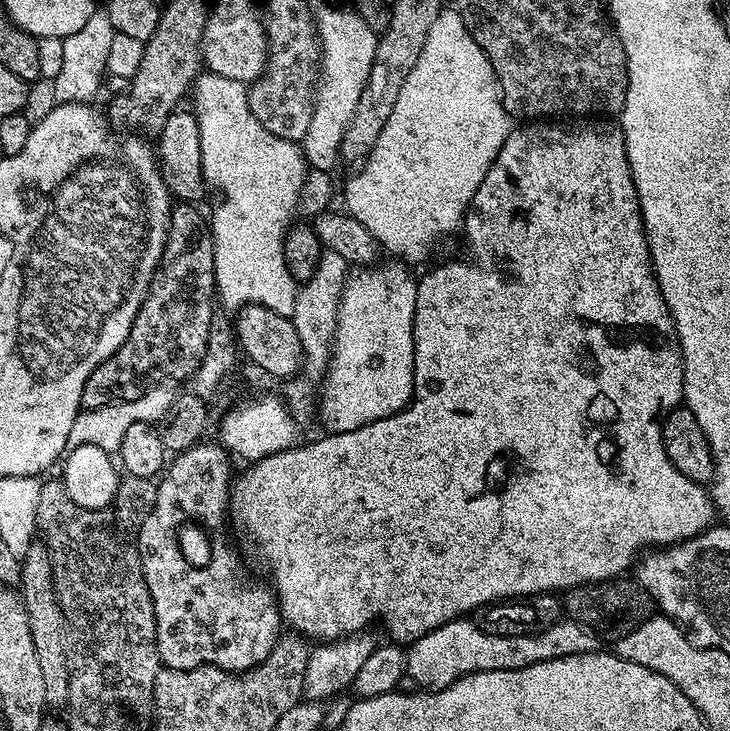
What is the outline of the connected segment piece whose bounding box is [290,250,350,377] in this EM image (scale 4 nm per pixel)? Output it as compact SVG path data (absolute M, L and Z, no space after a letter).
M325 250L318 262L318 270L314 270L314 278L299 285L291 314L294 330L298 330L298 342L302 353L302 364L312 376L319 377L327 373L332 358L332 344L336 340L336 319L340 317L340 299L344 293L344 285L348 282L350 265L342 254L334 254Z

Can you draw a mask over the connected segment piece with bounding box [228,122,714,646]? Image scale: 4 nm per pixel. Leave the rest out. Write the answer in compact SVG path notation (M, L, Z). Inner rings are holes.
M532 122L532 123L529 123L529 124L528 124L528 125L527 125L527 126L520 126L520 127L524 127L524 128L516 128L516 127L513 127L513 128L512 128L512 129L511 129L511 131L509 131L509 134L508 134L508 137L506 137L506 138L505 138L505 139L504 139L504 144L503 144L503 146L501 146L501 148L500 148L500 149L499 149L499 150L498 150L498 154L497 154L497 155L496 155L496 160L495 160L495 161L494 161L494 163L492 163L492 165L491 165L491 166L490 166L490 170L489 170L489 171L488 171L488 173L487 173L487 174L486 174L486 178L482 178L482 182L481 182L481 183L480 183L480 188L479 188L479 190L478 190L478 191L476 191L476 193L475 193L475 194L474 194L474 198L473 198L473 199L472 199L472 202L471 202L471 204L469 204L469 205L468 205L468 211L467 211L467 212L465 212L465 214L464 214L464 218L463 218L463 221L462 221L462 233L463 233L463 232L464 232L464 236L465 236L465 238L466 238L466 239L468 239L468 256L469 256L469 258L470 258L470 259L472 259L472 260L452 260L452 261L450 261L450 262L449 262L449 264L440 264L440 265L438 265L438 266L437 266L437 268L432 268L432 267L429 267L429 268L428 268L428 269L427 269L427 271L428 271L428 270L429 270L429 272L428 272L428 273L426 273L426 274L425 274L425 276L424 276L424 277L423 277L423 276L422 276L422 275L421 275L421 276L420 276L420 277L419 277L419 279L417 279L417 281L416 281L416 301L415 301L415 302L414 302L414 370L415 370L415 371L416 371L416 372L415 372L415 373L414 373L414 382L413 382L413 383L412 383L412 398L411 398L411 401L410 401L410 403L409 403L409 405L408 405L408 407L407 407L407 408L405 408L405 409L404 409L404 411L402 411L402 412L397 412L397 413L396 413L396 415L395 415L395 416L387 416L387 417L386 417L386 418L382 418L382 419L381 419L381 420L379 420L379 421L378 421L378 422L370 422L370 423L369 423L369 424L367 424L367 425L366 425L366 426L362 426L362 427L361 427L361 428L359 428L359 429L358 429L358 430L350 430L350 431L349 431L349 432L333 432L333 433L331 433L331 434L324 434L324 437L322 437L322 438L321 438L321 440L316 440L316 441L314 441L314 442L313 442L313 444L308 444L308 445L306 445L306 446L305 446L305 448L300 448L300 447L301 447L301 446L293 446L293 447L291 447L291 448L287 448L287 450L286 450L286 451L284 451L284 452L279 452L279 453L278 453L278 454L270 454L270 455L269 455L269 456L267 456L267 457L266 457L266 458L262 458L262 459L261 459L261 460L254 460L254 461L251 461L251 463L249 463L249 464L248 464L248 465L247 465L247 467L245 467L245 468L248 468L248 469L246 469L246 470L245 470L245 472L244 472L244 473L242 473L242 474L241 474L241 476L240 476L240 473L239 473L239 475L237 475L237 476L236 476L236 477L235 477L235 479L233 479L233 481L232 481L232 483L231 483L231 485L230 485L230 495L229 495L229 498L228 498L228 516L229 516L229 517L230 517L230 521L231 521L231 520L232 520L232 524L233 524L233 526L234 526L234 527L236 527L236 528L237 528L237 530L238 530L238 531L240 531L240 532L241 532L241 534L242 534L242 535L244 535L244 536L245 536L245 538L246 538L246 539L248 539L248 540L249 540L249 542L250 542L250 543L252 543L252 544L253 544L253 546L254 546L254 547L256 547L256 552L257 552L257 554L258 554L258 555L260 555L260 556L261 556L261 558L262 558L262 559L264 559L264 560L265 560L265 562L266 562L266 563L268 563L268 572L269 572L269 574L270 574L270 575L272 575L272 580L271 580L271 579L270 579L270 584L271 584L271 587L272 587L272 588L273 588L273 589L274 589L274 593L275 593L275 597L276 597L276 599L277 599L277 601L278 601L278 603L279 603L279 607L280 607L280 615L281 615L281 617L282 617L282 620L283 620L283 623L284 623L284 624L285 624L285 625L287 625L287 627L288 627L288 624L289 624L289 626L290 626L290 627L292 627L292 628L293 628L293 630L294 630L294 631L296 631L296 632L293 632L293 633L296 633L296 634L299 634L299 635L300 635L300 636L301 636L301 637L304 637L304 638L307 638L307 639L308 639L308 640L309 640L309 641L311 641L311 640L310 640L310 639L312 639L312 640L314 640L314 641L312 641L312 642L327 642L327 641L330 641L330 640L341 640L341 638L343 638L343 636L353 636L353 634L354 634L354 633L355 633L355 632L362 632L362 631L365 631L365 629L367 629L367 628L368 628L368 627L369 627L369 626L372 626L372 625L368 625L368 624L372 624L372 623L374 623L374 622L375 622L375 620L384 620L384 624L385 624L385 626L386 626L386 627L388 627L388 632L389 632L389 634L390 634L390 635L392 635L392 636L393 636L393 638L394 638L394 639L396 639L396 640L397 640L397 641L396 641L396 640L393 640L393 641L395 641L395 643L396 643L396 644L397 644L397 645L400 645L400 646L408 646L408 645L411 645L411 643L412 643L412 641L413 641L413 640L417 640L417 639L418 639L418 638L422 638L422 637L423 637L423 636L425 636L425 635L426 635L426 634L430 634L430 630L434 630L434 629L435 629L435 628L437 628L437 627L438 627L438 626L442 626L442 625L443 625L443 624L445 624L445 623L446 623L446 622L450 622L450 621L451 621L451 620L459 620L459 619L461 619L461 618L464 618L464 617L467 617L467 616L468 616L468 615L469 615L469 614L472 614L472 613L475 613L475 611L476 611L476 609L478 609L478 608L483 608L483 607L484 607L484 605L485 605L485 604L495 604L495 603L497 603L497 602L499 602L499 601L502 601L502 600L510 600L510 599L513 599L513 598L536 598L536 597L539 597L539 596L540 596L540 595L541 595L541 594L552 594L552 593L555 593L555 592L556 592L556 591L557 591L557 590L567 590L567 589L570 589L570 588L579 588L579 587L580 587L580 585L582 585L582 584L599 584L599 583L601 583L601 582L607 582L607 581L609 581L609 580L614 580L614 579L617 579L617 578L620 578L620 577L623 577L623 576L624 576L624 575L625 575L625 573L627 573L627 572L624 572L624 571L626 571L626 570L627 570L627 568L628 568L628 567L629 567L629 568L628 568L628 571L629 571L629 569L631 569L631 568L632 568L632 567L633 567L633 565L635 565L635 564L636 564L636 563L637 563L637 560L638 560L638 557L639 557L639 556L640 556L640 555L641 555L641 553L643 553L643 552L644 552L644 551L645 551L645 550L648 550L648 549L651 549L651 548L652 548L652 547L653 547L653 546L671 546L671 545L674 545L674 544L678 544L678 543L680 543L680 541L681 541L681 540L689 540L689 539L690 539L690 538L694 538L694 537L695 537L695 536L697 536L697 535L698 535L698 534L699 534L699 532L704 532L704 531L706 531L706 529L707 529L707 528L711 528L711 527L713 527L713 524L714 524L714 505L713 505L713 502L712 502L712 497L711 497L711 495L710 495L710 492L709 492L709 489L708 489L708 488L707 488L707 487L704 487L704 486L701 486L701 485L698 485L698 484L696 484L696 483L695 483L695 482L693 482L693 480L687 480L687 479L686 479L686 477L684 477L684 475L683 475L683 474L681 474L681 473L680 473L680 471L679 471L679 470L678 470L678 469L676 469L676 468L675 468L675 466L673 466L673 465L672 465L672 463L671 463L671 462L670 462L670 458L669 458L669 457L668 457L668 455L667 455L667 454L666 454L666 450L665 450L665 449L664 449L664 443L663 443L663 442L662 442L662 434L661 434L661 433L660 433L660 425L661 425L661 423L662 423L662 421L663 421L663 419L664 419L664 417L665 417L665 416L667 416L667 415L668 415L668 413L669 413L669 412L671 412L671 411L672 411L672 409L673 409L673 408L675 408L675 407L677 407L677 405L679 405L679 404L680 404L680 403L681 403L681 401L683 401L683 398L684 398L684 359L683 359L683 358L682 358L682 354L681 354L681 353L680 353L680 343L679 343L679 342L678 342L678 338L677 338L677 337L676 337L676 324L675 324L675 323L674 323L674 321L672 321L672 315L671 315L671 314L670 314L670 310L669 310L669 309L668 309L668 307L667 307L667 306L666 306L666 302L665 302L665 301L664 301L664 299L663 299L663 298L662 298L662 294L661 294L661 293L660 293L660 288L659 288L659 286L657 286L657 285L656 285L656 275L654 275L654 274L653 274L653 272L652 272L652 259L651 259L651 258L650 258L650 257L649 257L649 256L648 256L648 240L647 240L647 238L646 238L646 237L644 237L644 219L642 219L642 217L641 217L641 216L640 216L640 200L639 200L639 199L638 199L638 198L637 198L637 197L636 197L636 187L635 187L635 186L634 186L634 182L633 182L633 181L632 181L632 171L631 171L631 170L630 170L630 166L629 166L629 165L628 165L628 156L627 156L627 155L626 155L626 154L625 154L625 152L624 152L624 133L623 133L623 131L621 131L621 129L620 129L620 128L619 128L619 127L617 127L617 125L616 125L616 124L615 124L615 123L612 123L612 124L613 124L613 125L612 125L612 124L584 124L584 125L582 125L582 126L581 126L581 128L568 128L568 129L564 129L564 128L554 128L554 127L552 127L552 126L550 126L550 125L548 125L548 124L551 124L551 123L548 123L548 122Z

